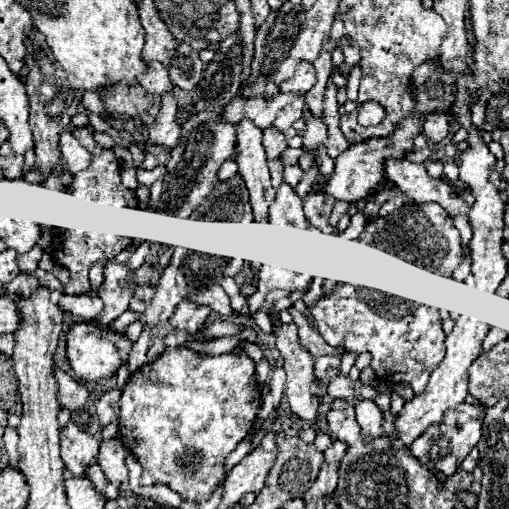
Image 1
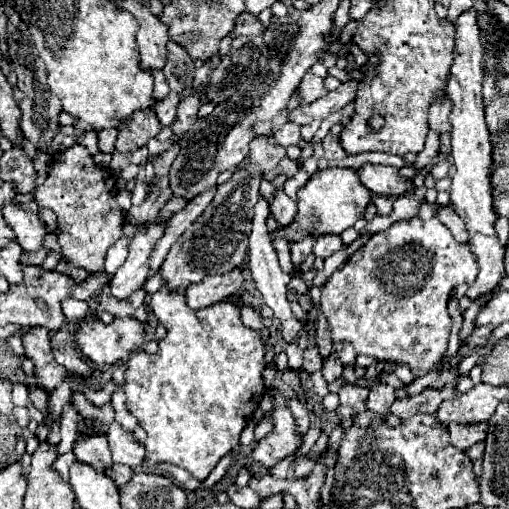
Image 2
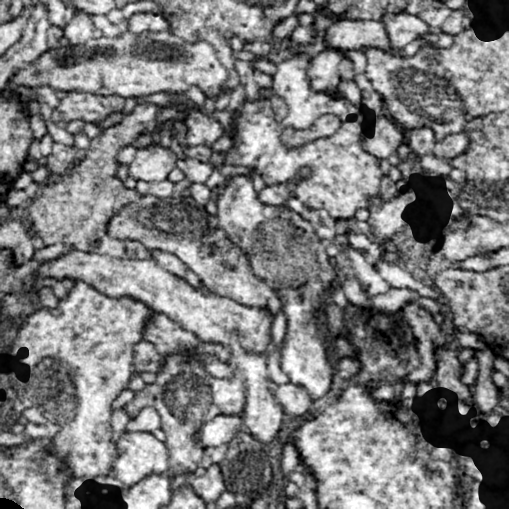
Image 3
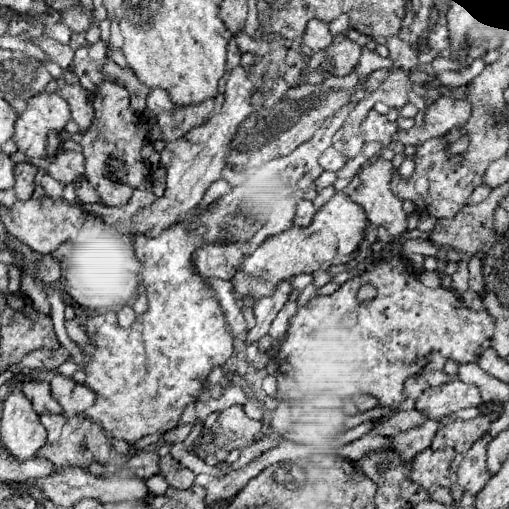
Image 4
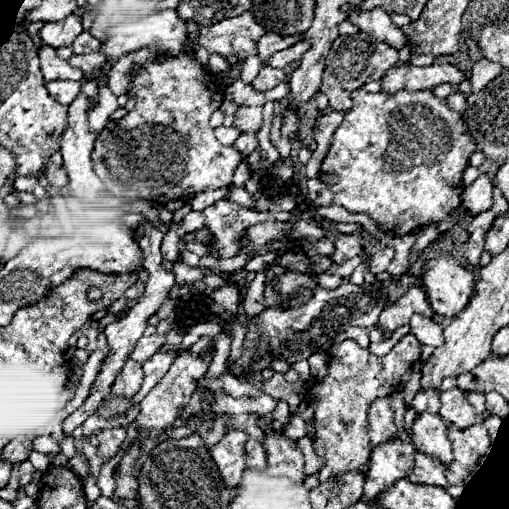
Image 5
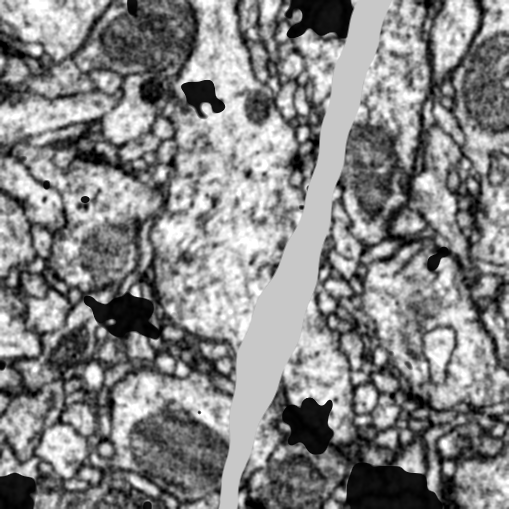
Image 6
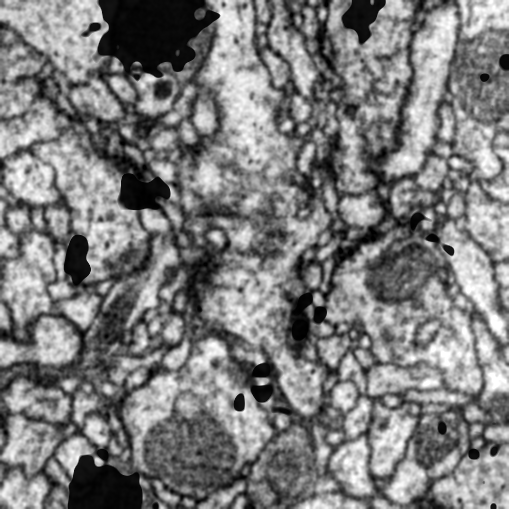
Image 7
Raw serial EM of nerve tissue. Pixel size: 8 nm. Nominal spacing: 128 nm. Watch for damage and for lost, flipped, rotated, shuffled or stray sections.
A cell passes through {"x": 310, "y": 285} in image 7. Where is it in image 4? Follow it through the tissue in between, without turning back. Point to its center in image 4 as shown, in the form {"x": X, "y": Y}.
{"x": 305, "y": 211}

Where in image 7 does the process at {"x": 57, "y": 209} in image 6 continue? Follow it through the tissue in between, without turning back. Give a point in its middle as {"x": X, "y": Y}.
{"x": 32, "y": 182}

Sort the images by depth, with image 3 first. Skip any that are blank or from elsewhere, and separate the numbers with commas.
3, 4, 2, 1, 5, 7, 6

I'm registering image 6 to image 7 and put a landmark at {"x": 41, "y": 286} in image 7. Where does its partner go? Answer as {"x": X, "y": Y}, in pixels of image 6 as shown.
{"x": 22, "y": 281}

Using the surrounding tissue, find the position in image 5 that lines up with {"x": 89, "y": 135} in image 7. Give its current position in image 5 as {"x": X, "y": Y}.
{"x": 318, "y": 449}

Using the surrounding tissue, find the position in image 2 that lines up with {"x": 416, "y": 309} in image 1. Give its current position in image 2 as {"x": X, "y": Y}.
{"x": 419, "y": 295}

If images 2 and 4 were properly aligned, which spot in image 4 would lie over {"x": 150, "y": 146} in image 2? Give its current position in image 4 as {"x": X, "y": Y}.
{"x": 196, "y": 116}

